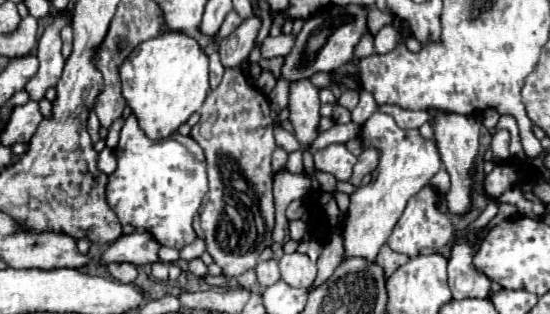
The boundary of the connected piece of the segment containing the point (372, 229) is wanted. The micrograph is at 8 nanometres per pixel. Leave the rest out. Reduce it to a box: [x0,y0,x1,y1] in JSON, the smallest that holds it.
[342,111,442,261]

